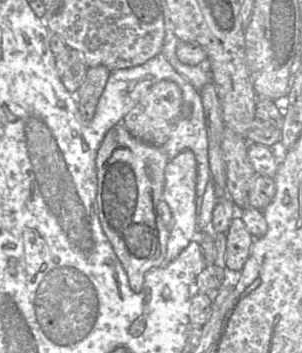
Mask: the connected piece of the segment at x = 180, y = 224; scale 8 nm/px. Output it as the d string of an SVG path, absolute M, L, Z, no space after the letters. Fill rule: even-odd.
M190 150L180 152L169 161L165 168L165 182L162 198L169 206L173 218L173 226L167 242L165 263L177 258L199 233L196 210L196 177L197 161L195 154Z

